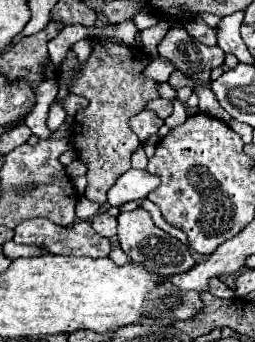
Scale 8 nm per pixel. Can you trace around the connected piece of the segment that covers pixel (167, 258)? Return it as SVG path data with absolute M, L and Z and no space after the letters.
M138 208L134 212L122 212L118 216L118 242L120 242L122 250L126 250L126 254L132 258L132 262L144 264L146 270L150 270L162 278L188 272L190 268L196 266L196 260L192 258L188 246L182 244L180 240L168 236L164 230L156 228L150 214L144 208Z

